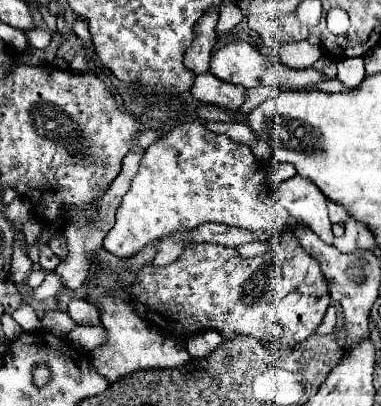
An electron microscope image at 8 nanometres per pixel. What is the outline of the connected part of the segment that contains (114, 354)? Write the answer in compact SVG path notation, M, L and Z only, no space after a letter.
M103 295L97 305L101 307L101 325L107 331L105 343L91 351L91 363L95 371L105 377L109 383L119 381L125 375L131 375L137 369L173 369L187 363L191 357L185 349L177 349L177 339L157 331L155 327L145 325L145 321L137 319L133 311L129 311L129 303L119 297Z

